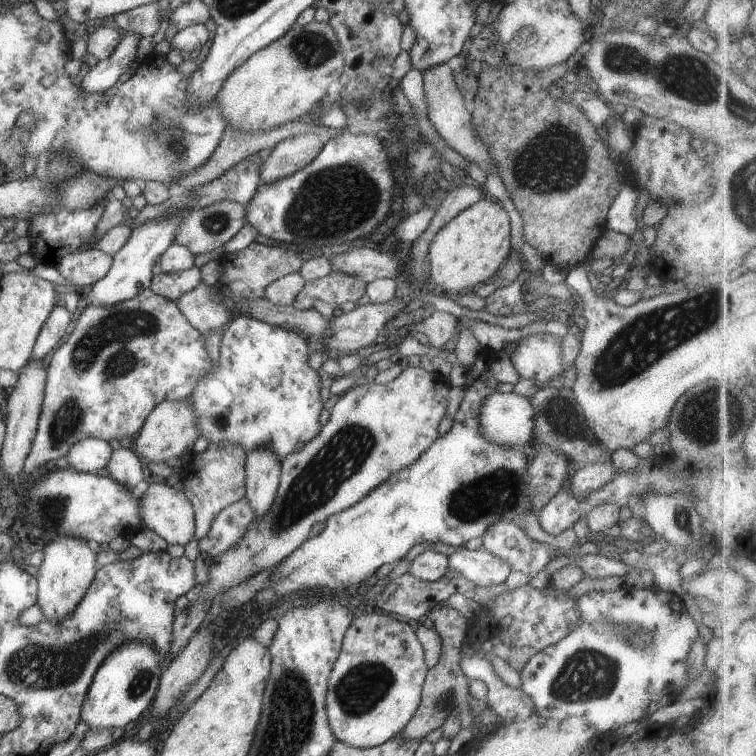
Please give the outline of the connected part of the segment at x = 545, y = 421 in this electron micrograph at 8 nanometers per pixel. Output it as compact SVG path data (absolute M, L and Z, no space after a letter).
M558 384L547 386L539 390L534 396L529 398L530 404L534 406L534 432L533 442L538 444L548 444L550 448L561 451L570 462L576 462L578 468L588 464L598 464L598 462L611 462L612 452L606 452L600 444L594 432L580 426L580 424L568 424L568 422L584 422L584 416L580 412L580 406L574 397L571 389L561 387Z

